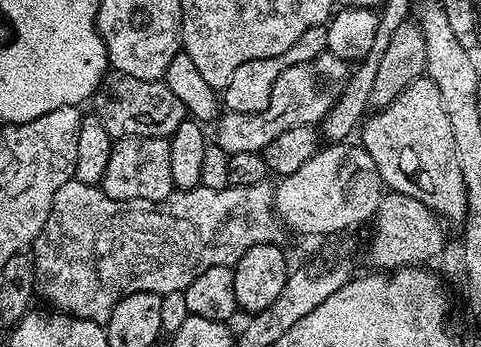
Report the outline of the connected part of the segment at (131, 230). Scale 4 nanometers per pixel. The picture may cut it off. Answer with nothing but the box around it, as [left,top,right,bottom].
[31,180,283,324]

